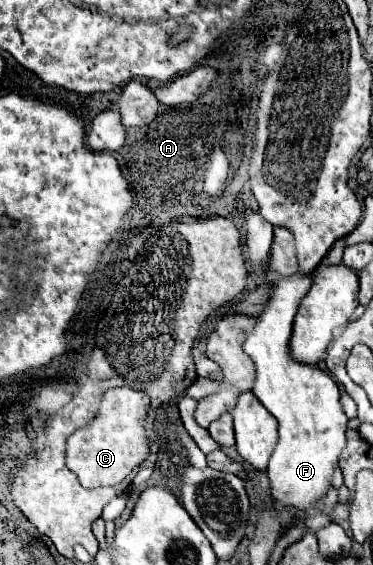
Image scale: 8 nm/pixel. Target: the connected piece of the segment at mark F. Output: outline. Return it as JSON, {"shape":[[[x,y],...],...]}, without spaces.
{"shape":[[[312,271],[310,275],[282,277],[272,287],[272,297],[258,315],[258,325],[246,337],[244,351],[256,363],[256,383],[252,393],[278,421],[280,439],[268,465],[274,509],[298,511],[302,525],[316,533],[332,523],[332,517],[320,511],[316,501],[332,489],[334,469],[346,447],[344,433],[348,429],[348,417],[342,411],[336,381],[318,367],[296,363],[288,353],[292,321],[302,297],[314,281],[314,275],[316,273]]]}

